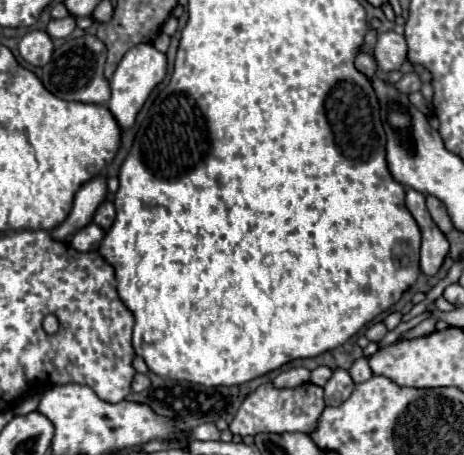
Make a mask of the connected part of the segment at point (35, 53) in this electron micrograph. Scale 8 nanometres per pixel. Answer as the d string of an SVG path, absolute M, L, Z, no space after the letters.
M34 29L34 31L30 31L30 33L26 33L22 37L18 49L20 49L20 55L28 63L32 63L36 67L44 67L52 57L54 45L52 45L52 39L50 39L50 35L46 31Z

